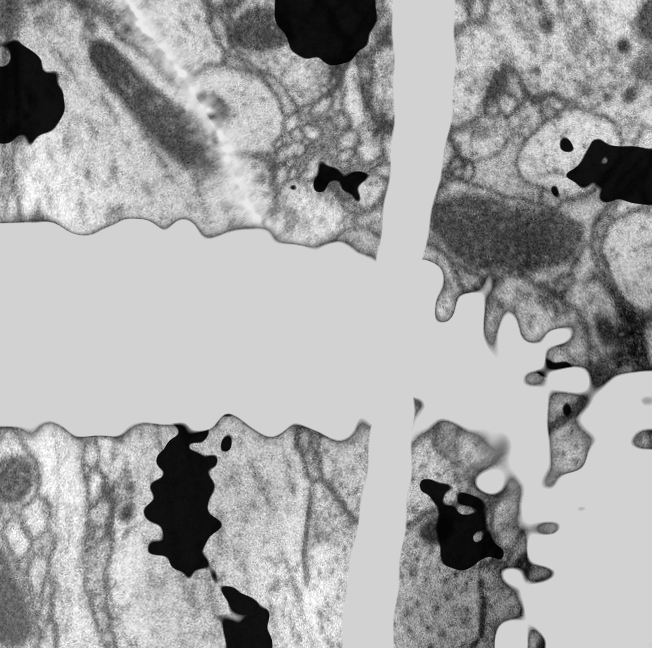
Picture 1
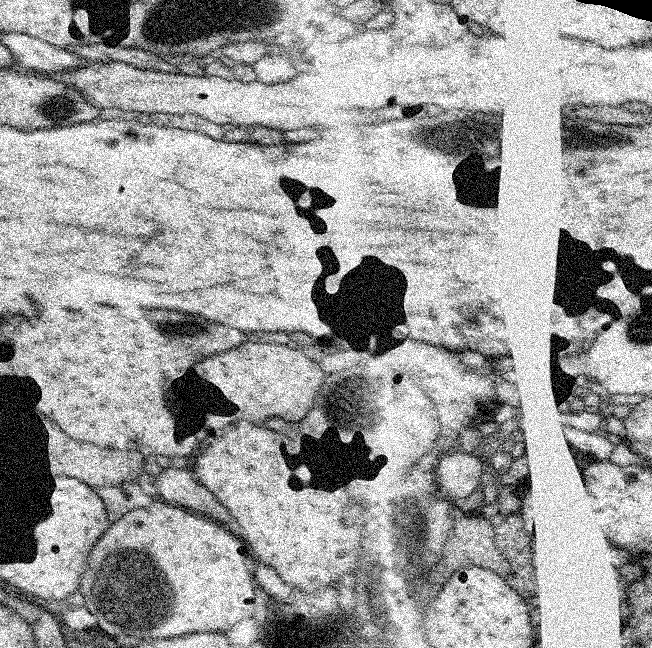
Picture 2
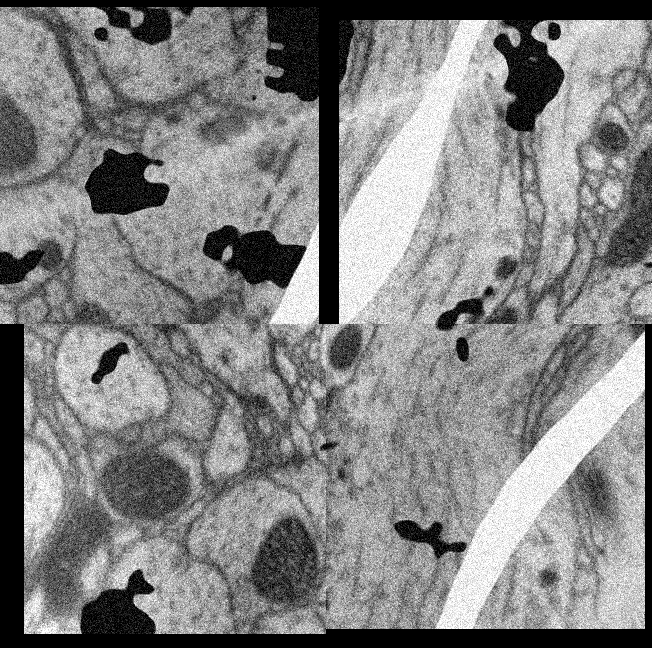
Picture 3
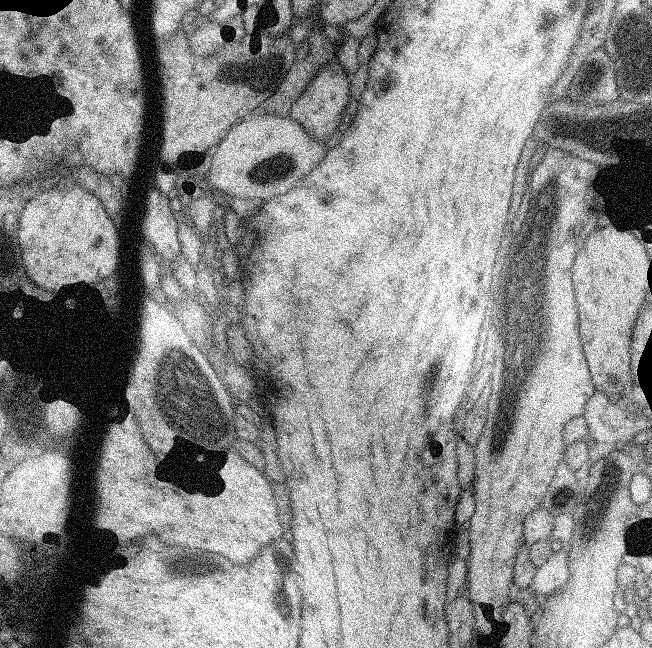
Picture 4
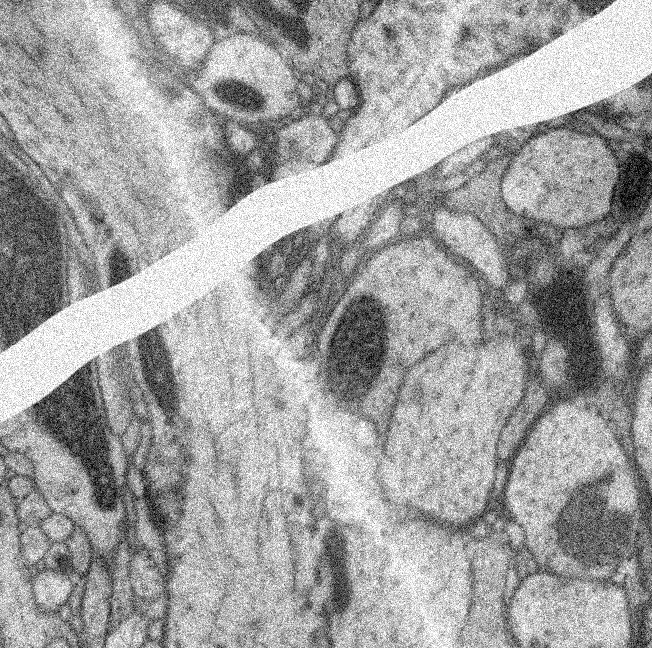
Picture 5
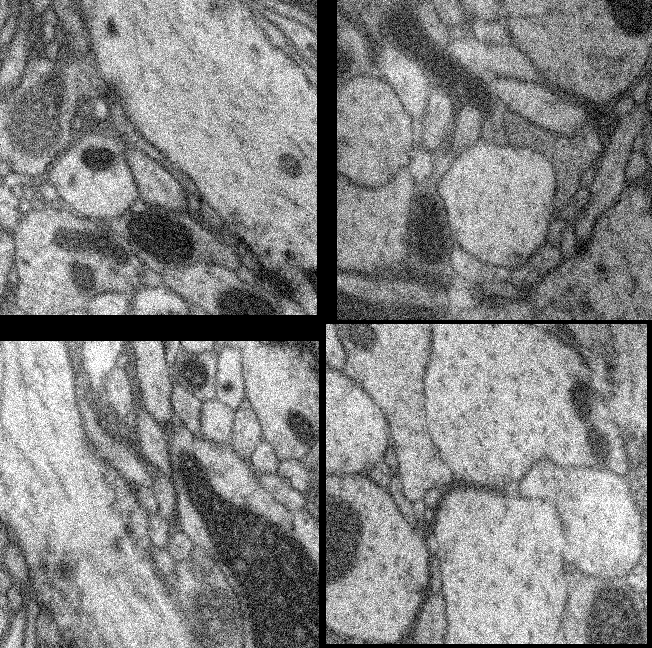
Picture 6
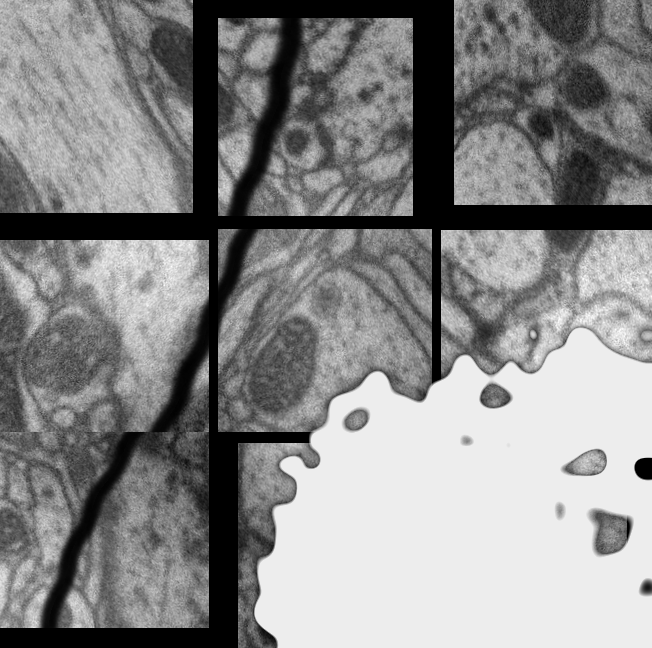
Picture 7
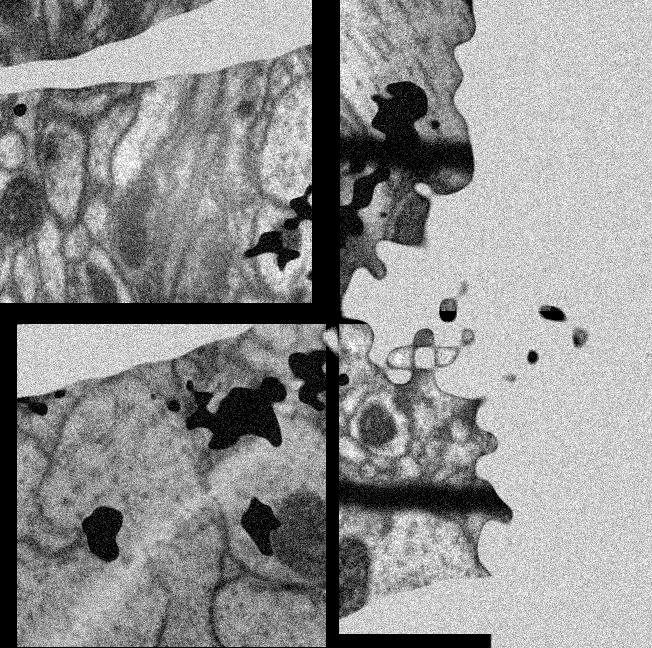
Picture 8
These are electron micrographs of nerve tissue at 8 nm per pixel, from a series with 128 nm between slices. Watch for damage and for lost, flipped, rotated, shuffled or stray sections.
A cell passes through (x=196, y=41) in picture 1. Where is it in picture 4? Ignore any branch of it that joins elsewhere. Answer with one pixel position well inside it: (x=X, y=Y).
(x=319, y=109)

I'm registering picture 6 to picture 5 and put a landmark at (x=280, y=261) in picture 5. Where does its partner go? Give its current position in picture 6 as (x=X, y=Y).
(x=53, y=42)

